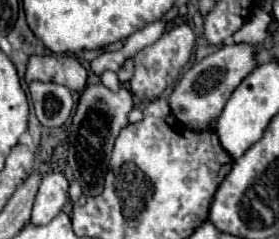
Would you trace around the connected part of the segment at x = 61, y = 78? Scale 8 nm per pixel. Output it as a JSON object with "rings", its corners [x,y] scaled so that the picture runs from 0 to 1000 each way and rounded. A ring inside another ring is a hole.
{"rings":[[[111,230],[90,339],[190,339],[247,372],[297,381],[312,356],[312,297],[269,238],[247,230]]]}

